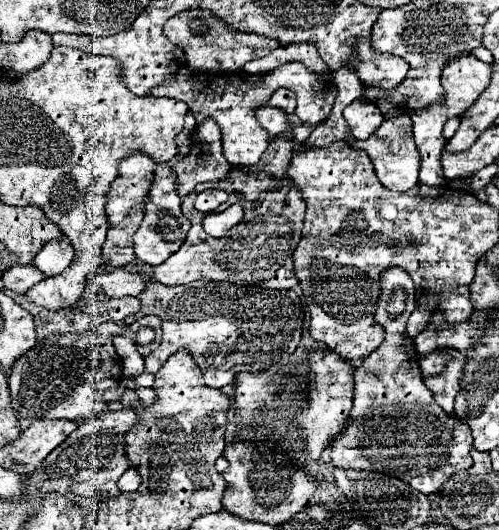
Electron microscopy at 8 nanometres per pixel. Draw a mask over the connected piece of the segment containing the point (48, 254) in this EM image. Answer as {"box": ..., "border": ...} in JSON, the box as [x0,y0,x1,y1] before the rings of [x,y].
{"box":[33,239,73,277],"border":[[[69,239],[61,241],[49,241],[37,255],[33,265],[45,275],[45,277],[55,277],[59,275],[73,259],[73,247]]]}

